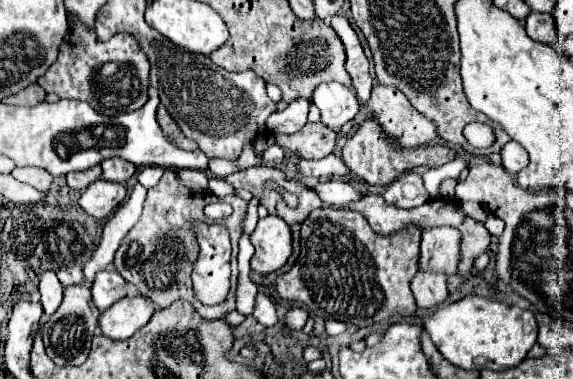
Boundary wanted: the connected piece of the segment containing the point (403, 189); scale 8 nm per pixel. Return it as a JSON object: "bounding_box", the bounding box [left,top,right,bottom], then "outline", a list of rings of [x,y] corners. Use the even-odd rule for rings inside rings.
{"bounding_box":[383,172,431,208],"outline":[[[407,172],[399,176],[393,184],[387,186],[383,194],[387,204],[393,204],[395,208],[415,208],[419,204],[425,204],[431,200],[431,194],[427,192],[423,180],[415,172]]]}

